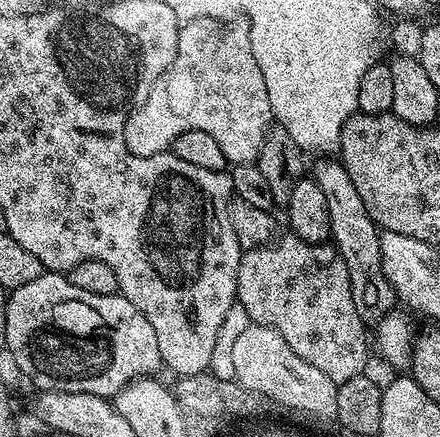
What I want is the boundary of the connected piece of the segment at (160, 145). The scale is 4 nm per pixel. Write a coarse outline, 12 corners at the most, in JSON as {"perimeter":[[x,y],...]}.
{"perimeter":[[181,25],[172,66],[126,123],[132,154],[184,130],[253,164],[272,127],[249,31]]}

